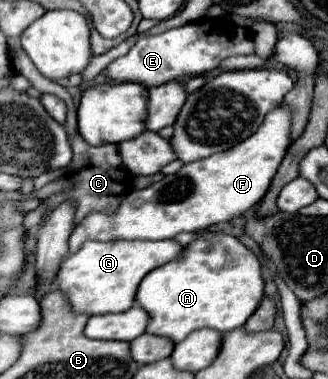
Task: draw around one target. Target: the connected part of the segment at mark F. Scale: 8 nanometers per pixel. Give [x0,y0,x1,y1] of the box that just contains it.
[69,104,293,252]

